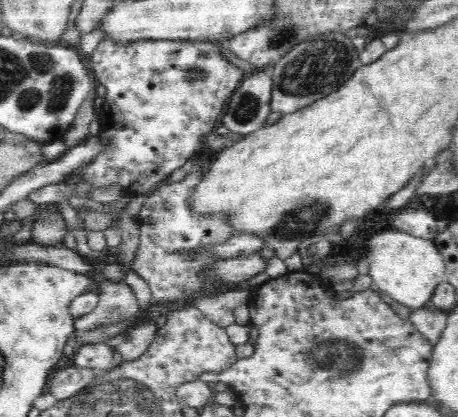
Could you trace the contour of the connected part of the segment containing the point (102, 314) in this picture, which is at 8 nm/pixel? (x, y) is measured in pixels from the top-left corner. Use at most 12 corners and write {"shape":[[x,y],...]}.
{"shape":[[120,282],[99,283],[98,305],[75,319],[75,329],[137,318],[134,292]]}

